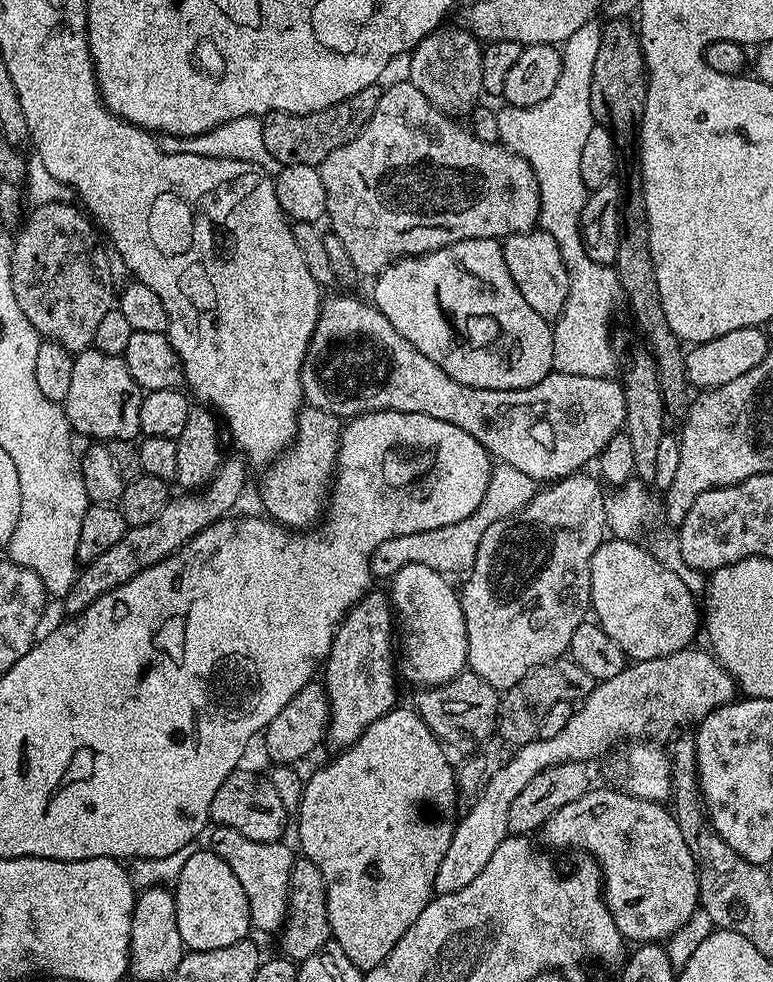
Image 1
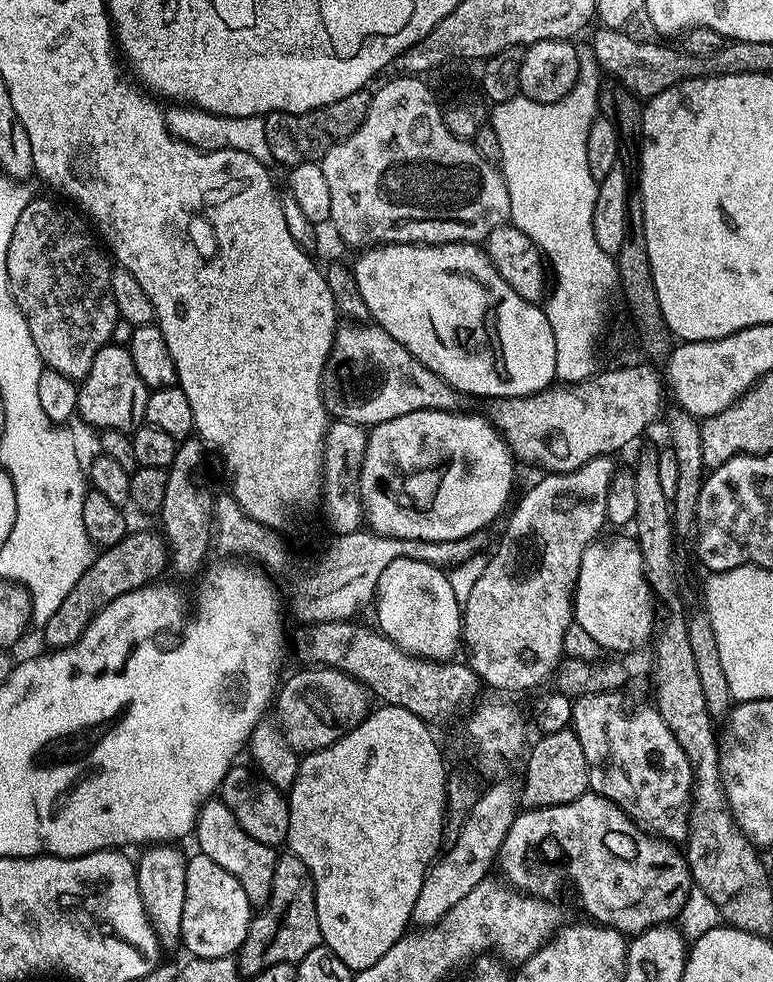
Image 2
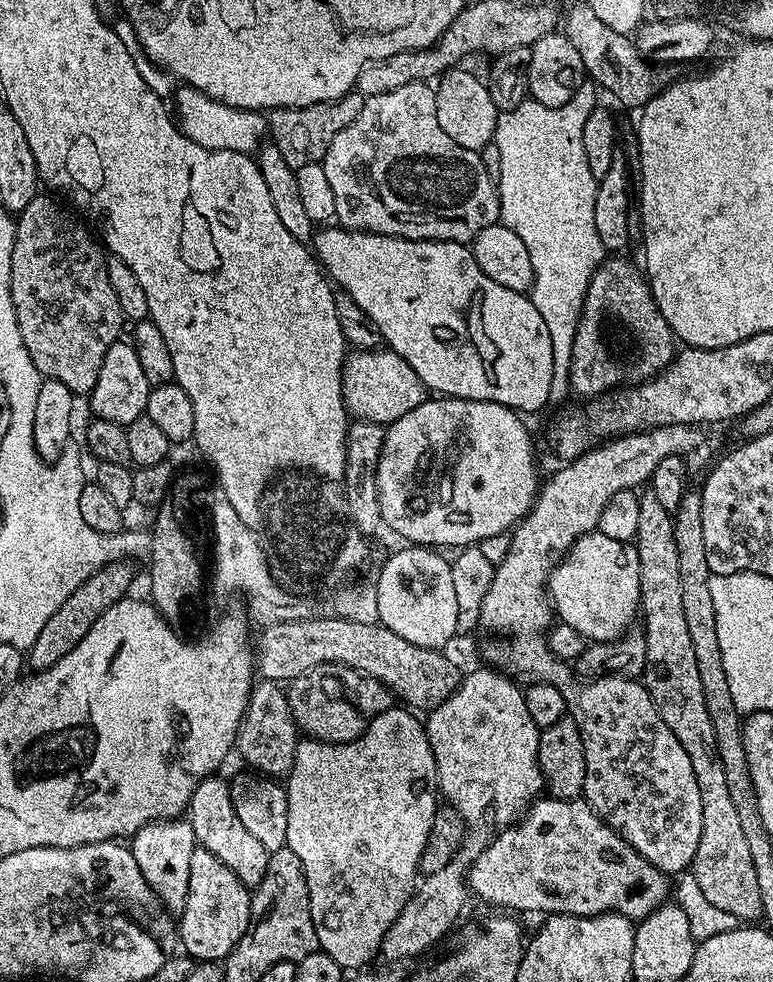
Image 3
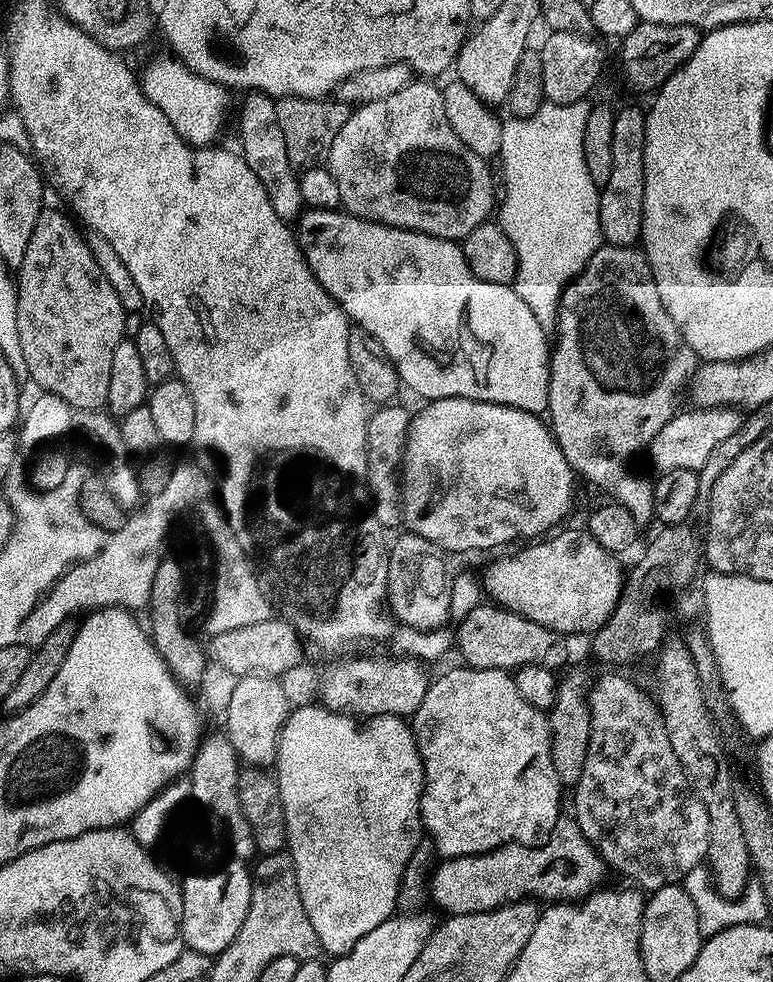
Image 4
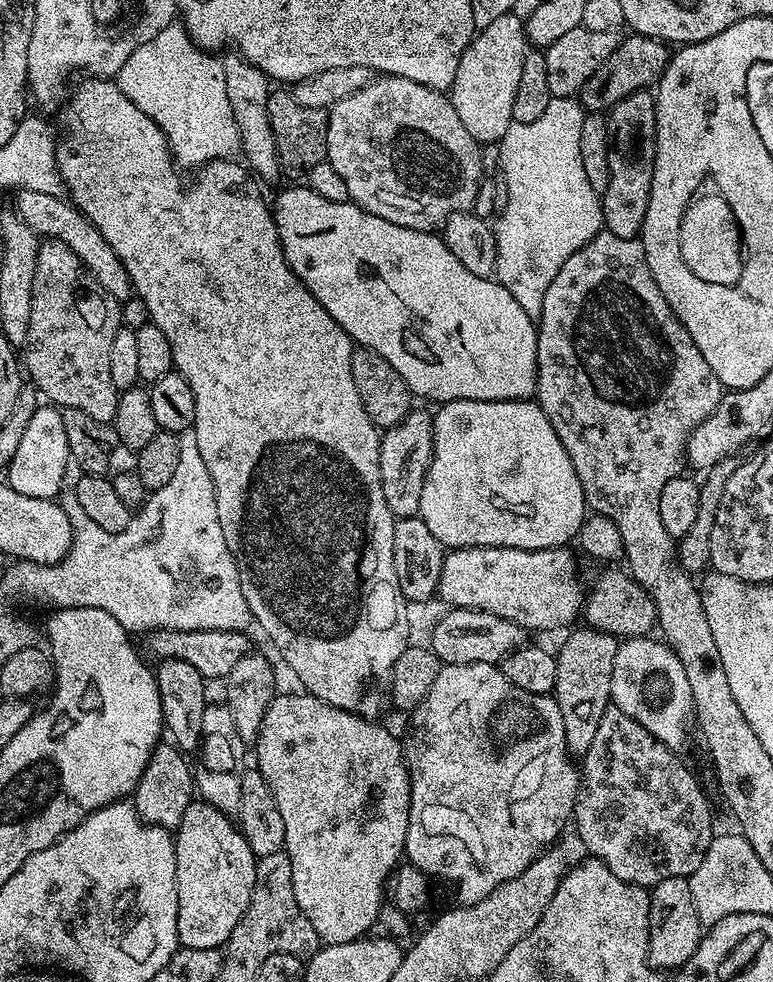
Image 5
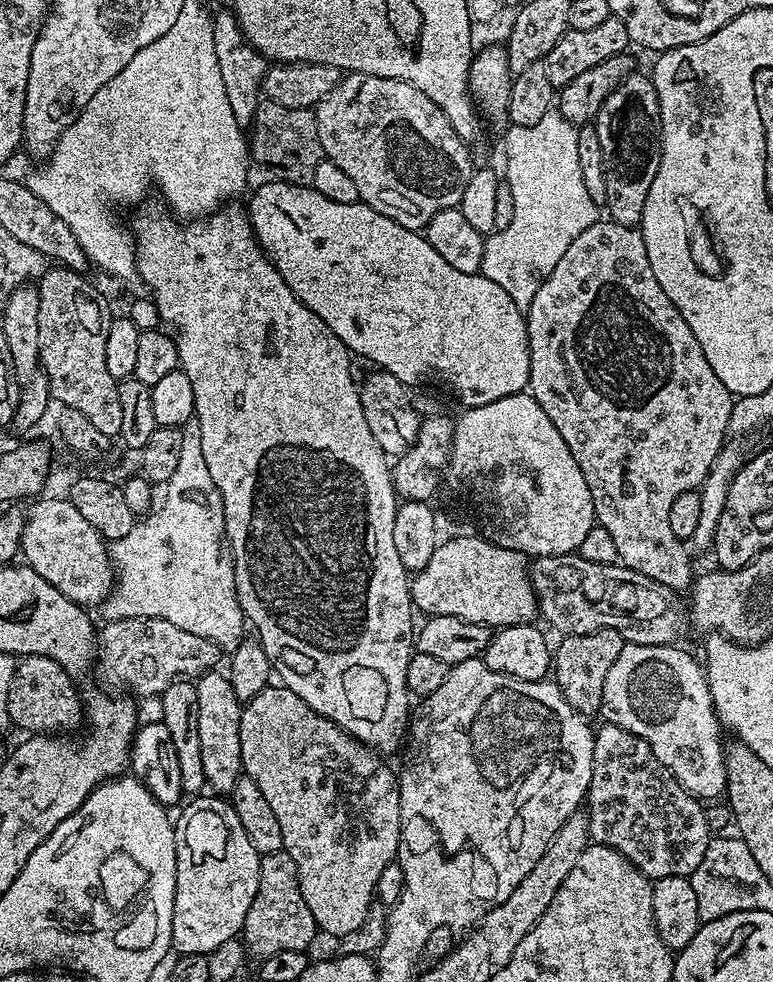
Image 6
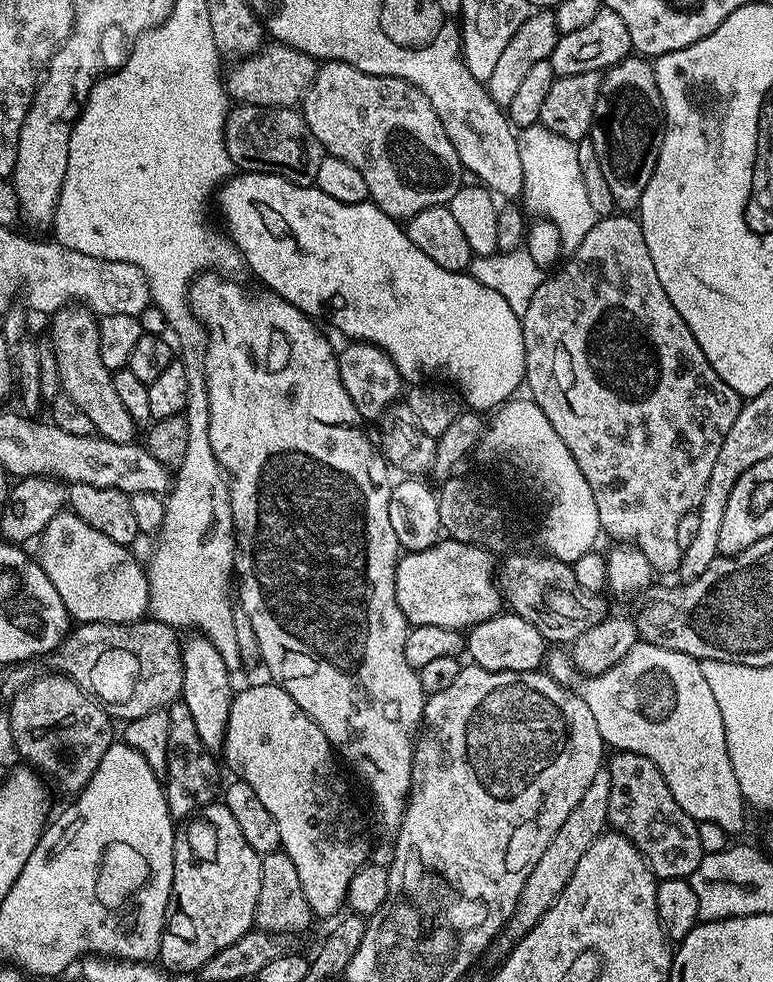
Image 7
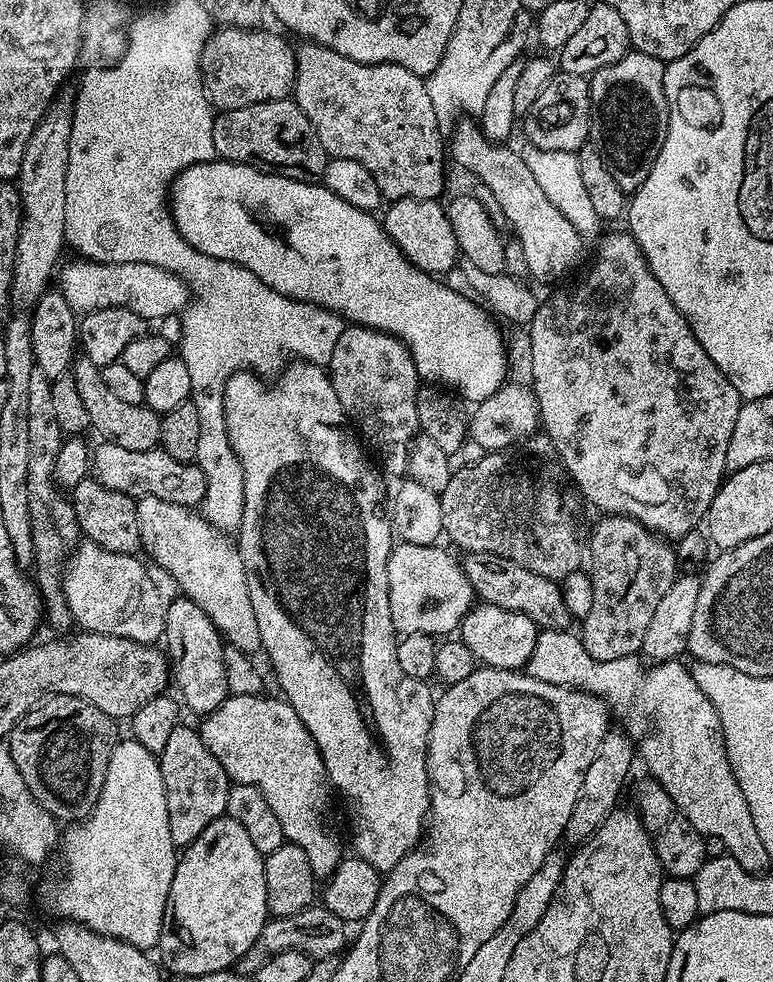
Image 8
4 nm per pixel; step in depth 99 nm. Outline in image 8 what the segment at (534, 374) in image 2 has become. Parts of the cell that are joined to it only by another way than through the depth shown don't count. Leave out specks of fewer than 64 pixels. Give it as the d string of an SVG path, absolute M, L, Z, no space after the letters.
M213 158L207 164L195 164L180 171L170 189L170 207L172 221L176 223L176 229L180 231L182 238L202 254L242 265L258 278L262 278L262 282L266 282L266 286L278 290L278 294L282 294L286 298L301 300L307 304L318 304L322 308L337 312L339 316L344 317L345 321L351 322L353 325L373 328L403 340L414 360L414 366L417 367L417 374L421 381L427 382L429 385L443 386L448 390L454 389L455 394L461 400L475 406L481 404L486 398L490 398L490 394L494 394L498 389L504 387L509 379L508 352L504 349L504 336L500 333L499 326L491 320L493 317L490 315L489 309L483 303L473 299L471 295L463 296L462 293L455 292L454 289L447 288L444 284L439 284L436 281L439 279L433 273L423 272L418 266L410 263L402 254L399 246L388 237L383 223L373 213L358 210L358 206L350 206L350 202L342 202L342 198L338 198L338 194L334 194L329 188L325 188L323 183L298 182L294 178L286 178L273 172L263 172L254 166Z

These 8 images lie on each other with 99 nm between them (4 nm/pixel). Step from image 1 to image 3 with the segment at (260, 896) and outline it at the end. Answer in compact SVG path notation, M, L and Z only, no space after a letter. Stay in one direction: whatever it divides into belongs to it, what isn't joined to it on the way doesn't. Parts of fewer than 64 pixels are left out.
M216 774L208 776L196 787L186 809L186 819L194 830L197 845L210 850L210 854L214 854L222 866L230 866L238 882L242 882L245 888L255 890L266 874L269 852L266 846L262 846L262 842L258 842L258 838L254 838L254 834L250 834L250 830L246 830L246 826L242 826L238 814L234 814L229 781L219 780L218 777Z

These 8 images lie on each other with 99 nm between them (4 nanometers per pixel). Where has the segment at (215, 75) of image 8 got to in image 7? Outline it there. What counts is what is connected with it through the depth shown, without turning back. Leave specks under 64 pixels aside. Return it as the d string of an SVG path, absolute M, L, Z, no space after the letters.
M279 42L265 43L260 51L235 61L232 69L226 72L228 95L240 104L253 104L259 108L290 108L299 105L308 92L308 87L316 81L318 61L294 46L286 46Z

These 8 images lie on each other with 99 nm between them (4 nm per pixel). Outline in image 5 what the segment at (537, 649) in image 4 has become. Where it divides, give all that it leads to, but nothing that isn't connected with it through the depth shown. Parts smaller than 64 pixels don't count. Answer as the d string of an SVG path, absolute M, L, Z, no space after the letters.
M452 608L432 628L430 647L434 655L445 664L483 664L499 665L514 650L524 647L526 629L498 618L498 614L486 614L473 608Z

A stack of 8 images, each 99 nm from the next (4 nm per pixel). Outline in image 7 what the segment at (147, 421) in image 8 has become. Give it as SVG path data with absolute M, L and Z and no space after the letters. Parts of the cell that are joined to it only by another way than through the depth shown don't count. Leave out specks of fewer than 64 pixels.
M75 302L66 308L59 308L51 313L52 337L50 343L56 361L58 362L58 374L60 375L60 391L74 402L94 422L96 432L110 442L130 444L137 439L138 426L126 406L118 399L118 393L114 390L112 373L106 366L102 366L102 354L98 351L98 330L100 325L95 312Z

